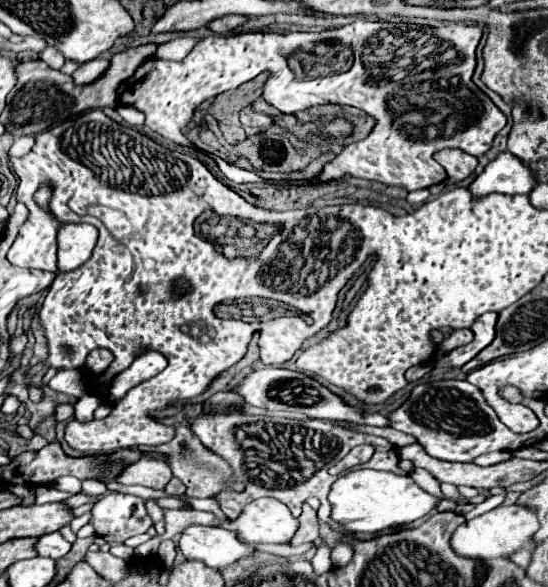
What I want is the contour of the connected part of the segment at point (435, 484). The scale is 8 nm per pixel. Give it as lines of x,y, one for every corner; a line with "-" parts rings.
412,468
412,470
410,470
410,476
412,476
412,480
414,480
414,482
424,490
424,492
436,496
438,500
447,499
446,496
442,494
442,490
440,490
440,482
438,482
430,472
420,470
420,468

